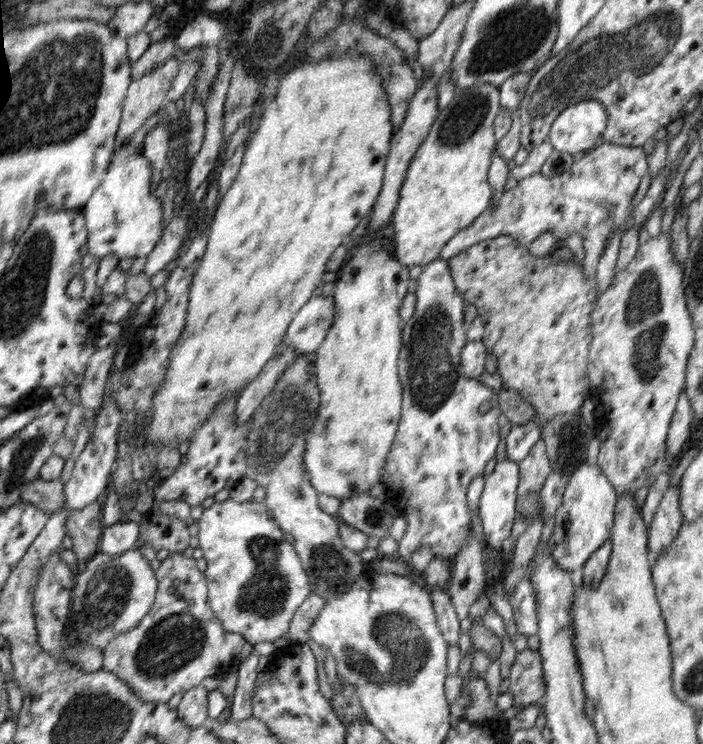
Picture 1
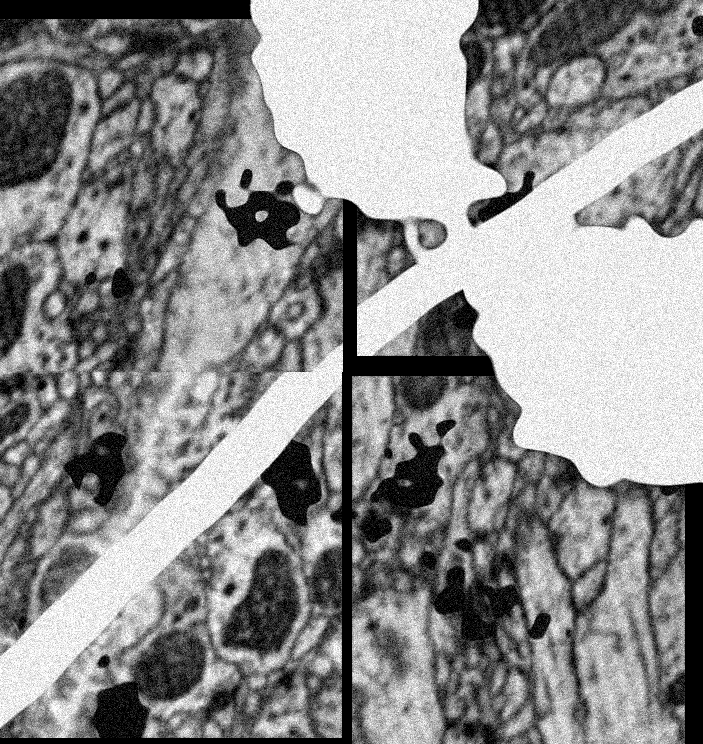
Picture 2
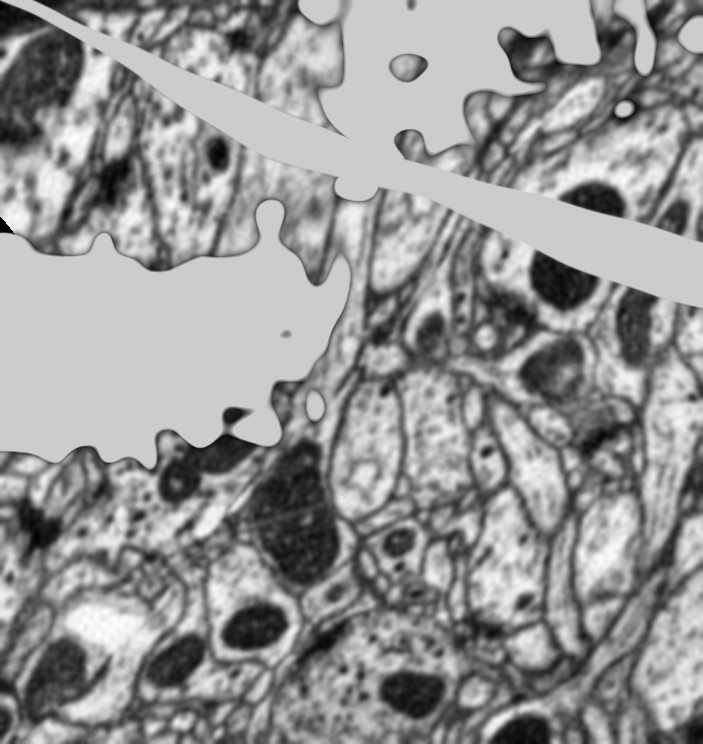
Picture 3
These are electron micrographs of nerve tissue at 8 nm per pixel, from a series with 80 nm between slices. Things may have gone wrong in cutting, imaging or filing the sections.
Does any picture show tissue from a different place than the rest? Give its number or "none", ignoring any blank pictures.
none

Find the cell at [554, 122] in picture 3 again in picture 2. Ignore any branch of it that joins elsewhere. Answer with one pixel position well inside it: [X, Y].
[579, 82]

